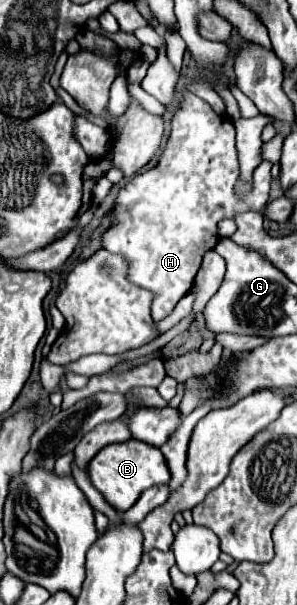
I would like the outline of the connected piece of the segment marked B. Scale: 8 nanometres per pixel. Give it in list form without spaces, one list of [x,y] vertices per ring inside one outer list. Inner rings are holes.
[[[135,439],[107,445],[105,449],[101,449],[99,455],[95,455],[87,471],[89,471],[91,483],[121,513],[127,511],[145,489],[155,487],[155,485],[169,485],[171,481],[171,471],[167,467],[167,459],[163,457],[163,453],[157,447],[143,441],[135,441]]]

